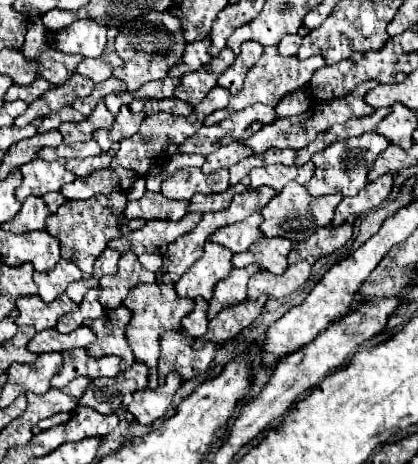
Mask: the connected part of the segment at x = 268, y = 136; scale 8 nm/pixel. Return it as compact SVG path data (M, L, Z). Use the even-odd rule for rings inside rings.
M359 84L359 88L355 88L355 92L351 92L349 96L343 96L343 100L333 100L331 104L313 104L307 112L303 114L297 114L297 116L291 116L291 118L281 118L281 120L275 120L271 124L265 124L259 132L255 132L251 138L243 140L245 146L249 146L255 154L263 154L265 150L269 148L293 148L293 150L299 150L303 146L307 146L309 142L315 140L315 136L319 132L325 132L329 130L333 124L343 124L347 122L349 118L361 118L361 116L369 116L373 114L375 110L371 110L371 106L365 104L363 96L367 90L375 88L377 84ZM355 94L355 96L353 96Z

